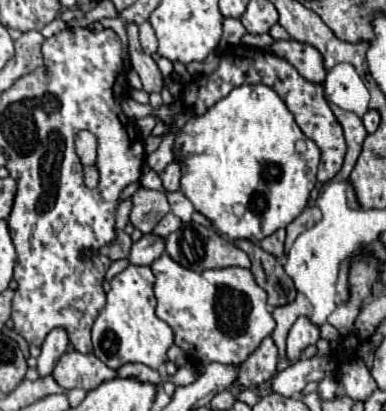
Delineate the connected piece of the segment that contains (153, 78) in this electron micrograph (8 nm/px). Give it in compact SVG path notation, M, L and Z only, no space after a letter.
M130 22L126 32L128 32L128 46L130 46L130 62L132 62L132 68L140 76L144 90L148 94L160 92L164 88L164 78L162 78L156 62L142 52L140 42L138 42L138 26L134 22Z

